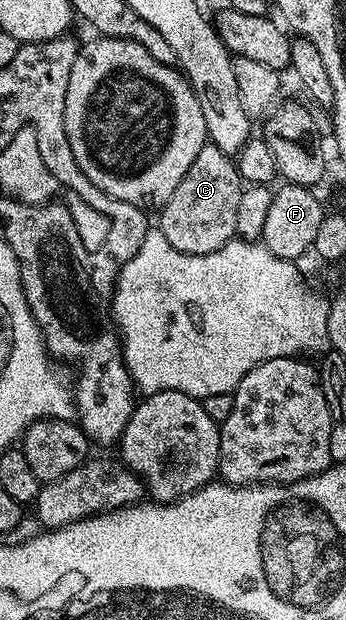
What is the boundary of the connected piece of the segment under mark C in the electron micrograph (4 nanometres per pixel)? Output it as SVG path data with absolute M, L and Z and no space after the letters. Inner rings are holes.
M207 143L159 210L158 229L179 252L191 255L216 252L237 236L239 198L244 188L235 160Z

